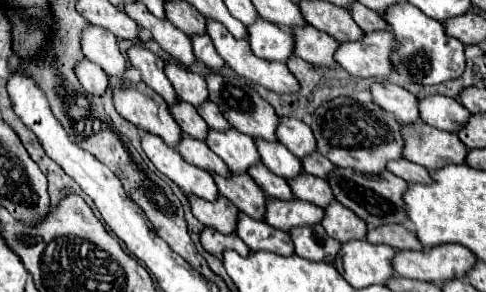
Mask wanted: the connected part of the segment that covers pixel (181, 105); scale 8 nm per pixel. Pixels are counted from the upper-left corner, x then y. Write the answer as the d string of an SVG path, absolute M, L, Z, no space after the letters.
M178 101L174 107L170 107L170 113L174 115L176 123L182 127L182 131L198 141L206 141L206 135L210 131L210 127L206 127L206 121L200 119L196 107L192 107L190 103Z

